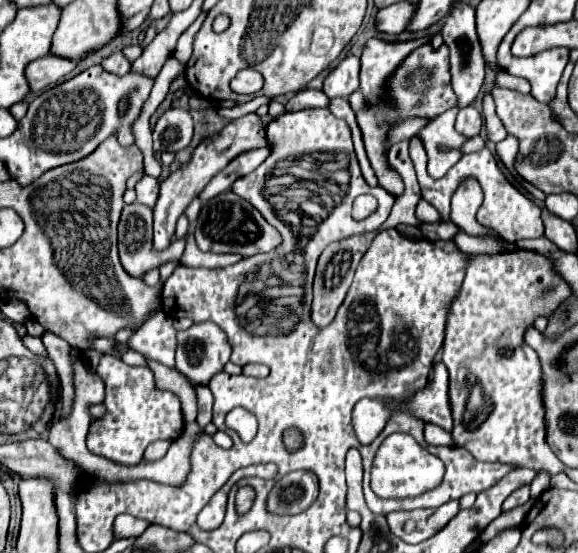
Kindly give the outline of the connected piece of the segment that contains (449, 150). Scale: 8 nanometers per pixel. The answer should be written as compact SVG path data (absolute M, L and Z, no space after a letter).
M456 108L440 114L424 130L418 132L428 152L428 162L450 162L452 168L462 158L460 148L468 138L456 132L454 120L456 120Z

